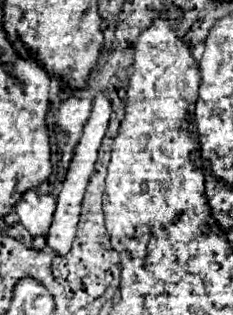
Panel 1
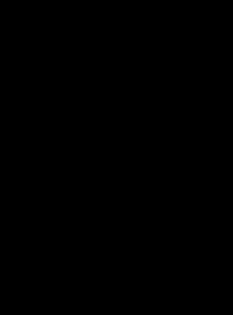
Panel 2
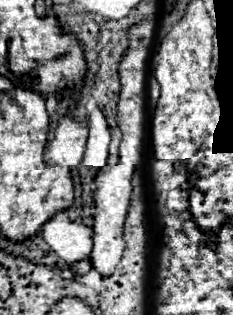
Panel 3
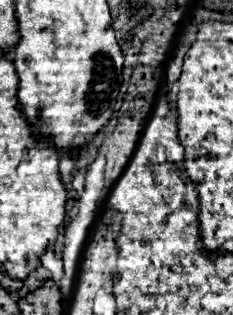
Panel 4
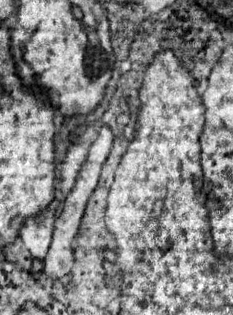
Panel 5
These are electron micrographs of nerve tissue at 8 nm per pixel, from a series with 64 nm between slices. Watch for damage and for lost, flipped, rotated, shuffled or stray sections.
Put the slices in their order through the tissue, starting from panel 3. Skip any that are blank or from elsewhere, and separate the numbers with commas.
3, 1, 5, 4

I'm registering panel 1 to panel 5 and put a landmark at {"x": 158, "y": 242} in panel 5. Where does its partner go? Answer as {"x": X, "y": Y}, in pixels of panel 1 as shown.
{"x": 158, "y": 221}

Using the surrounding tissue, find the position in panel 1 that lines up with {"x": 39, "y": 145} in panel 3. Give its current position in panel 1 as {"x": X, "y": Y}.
{"x": 39, "y": 109}

